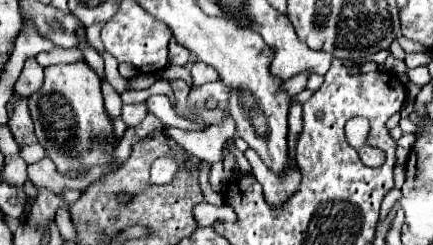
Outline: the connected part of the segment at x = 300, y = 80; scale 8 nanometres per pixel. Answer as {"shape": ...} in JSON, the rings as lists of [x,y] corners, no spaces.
{"shape":[[[304,71],[303,73],[299,73],[295,77],[291,78],[289,81],[286,81],[282,85],[282,90],[289,94],[290,96],[296,95],[302,92],[307,84],[307,79],[311,71]]]}

